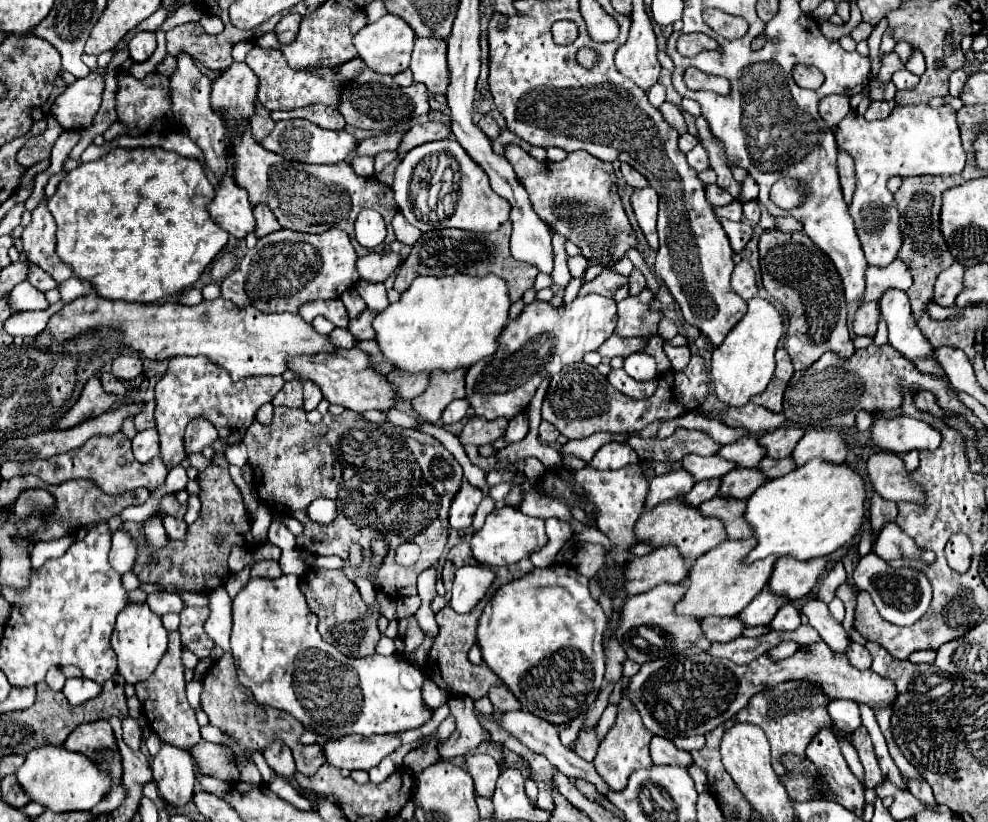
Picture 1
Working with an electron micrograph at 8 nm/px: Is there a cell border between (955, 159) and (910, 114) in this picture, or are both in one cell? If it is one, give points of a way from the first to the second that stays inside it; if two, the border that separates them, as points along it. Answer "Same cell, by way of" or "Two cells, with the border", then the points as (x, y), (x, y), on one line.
Same cell, by way of (923, 146)

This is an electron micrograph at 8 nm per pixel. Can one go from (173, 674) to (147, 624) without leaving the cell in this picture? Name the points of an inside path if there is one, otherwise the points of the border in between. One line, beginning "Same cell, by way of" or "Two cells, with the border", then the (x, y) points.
Two cells, with the border (135, 686), (137, 683), (148, 679), (157, 668), (157, 665), (159, 665), (159, 661), (165, 656), (168, 649), (168, 632)

